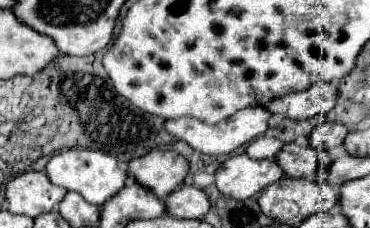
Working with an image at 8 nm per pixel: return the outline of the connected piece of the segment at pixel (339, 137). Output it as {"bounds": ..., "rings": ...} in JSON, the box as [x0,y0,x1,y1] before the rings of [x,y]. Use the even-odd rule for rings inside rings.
{"bounds":[310,122,348,152],"rings":[[[322,122],[314,132],[310,134],[310,142],[314,148],[322,148],[322,152],[332,150],[344,142],[348,136],[348,128],[340,122]]]}

